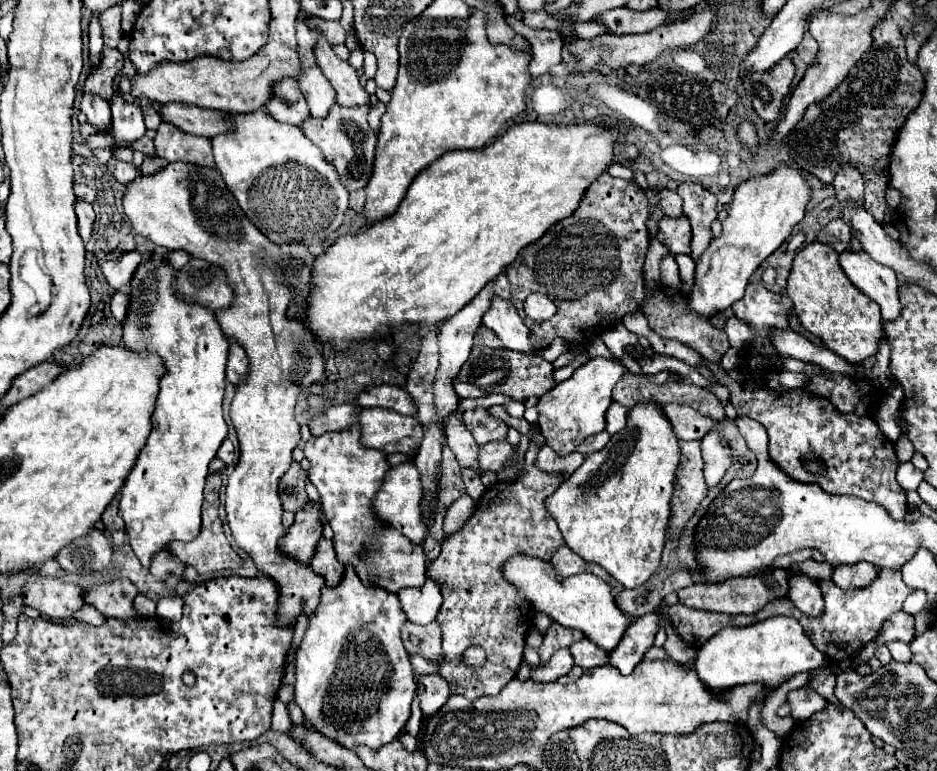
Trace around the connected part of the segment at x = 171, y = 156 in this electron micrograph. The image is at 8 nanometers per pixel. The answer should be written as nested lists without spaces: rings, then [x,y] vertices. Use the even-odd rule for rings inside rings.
[[[162,122],[156,132],[158,132],[154,138],[156,154],[166,158],[168,162],[182,160],[182,162],[192,162],[210,168],[214,166],[210,138],[186,134],[174,128],[174,124],[166,124],[166,122]]]

